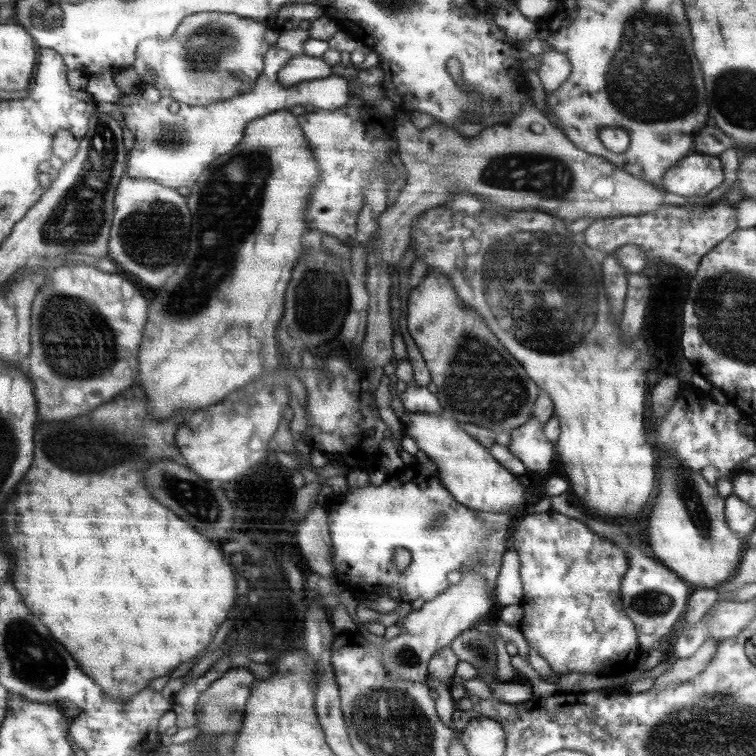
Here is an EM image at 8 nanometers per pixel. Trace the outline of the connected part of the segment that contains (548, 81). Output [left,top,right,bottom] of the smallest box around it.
[537,49,572,94]

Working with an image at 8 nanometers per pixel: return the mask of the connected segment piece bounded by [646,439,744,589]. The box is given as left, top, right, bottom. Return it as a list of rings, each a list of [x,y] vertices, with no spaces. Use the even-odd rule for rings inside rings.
[[[654,439],[654,443],[656,443],[656,455],[658,455],[659,460],[657,461],[657,472],[660,475],[660,488],[657,489],[657,496],[655,503],[652,505],[652,512],[650,512],[650,522],[648,522],[648,532],[646,532],[646,536],[648,540],[650,540],[650,552],[654,550],[654,554],[656,554],[656,558],[661,561],[661,563],[668,567],[671,571],[677,573],[680,578],[684,578],[684,581],[688,584],[694,584],[696,588],[718,588],[720,584],[724,584],[731,576],[734,576],[736,572],[738,572],[738,568],[740,568],[740,554],[742,554],[742,540],[738,540],[740,535],[736,533],[732,533],[732,528],[728,527],[727,517],[726,517],[726,500],[722,499],[720,495],[718,495],[718,491],[716,487],[710,486],[700,474],[695,474],[692,470],[689,470],[676,456],[676,454],[672,454],[672,452],[668,452],[664,450],[664,446],[662,444],[658,444],[658,442]]]

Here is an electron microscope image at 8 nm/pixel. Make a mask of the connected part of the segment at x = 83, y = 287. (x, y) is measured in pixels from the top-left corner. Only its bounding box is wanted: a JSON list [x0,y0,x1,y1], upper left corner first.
[25,264,148,422]

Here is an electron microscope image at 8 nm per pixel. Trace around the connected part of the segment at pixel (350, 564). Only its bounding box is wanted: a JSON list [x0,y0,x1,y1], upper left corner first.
[324,462,511,603]

